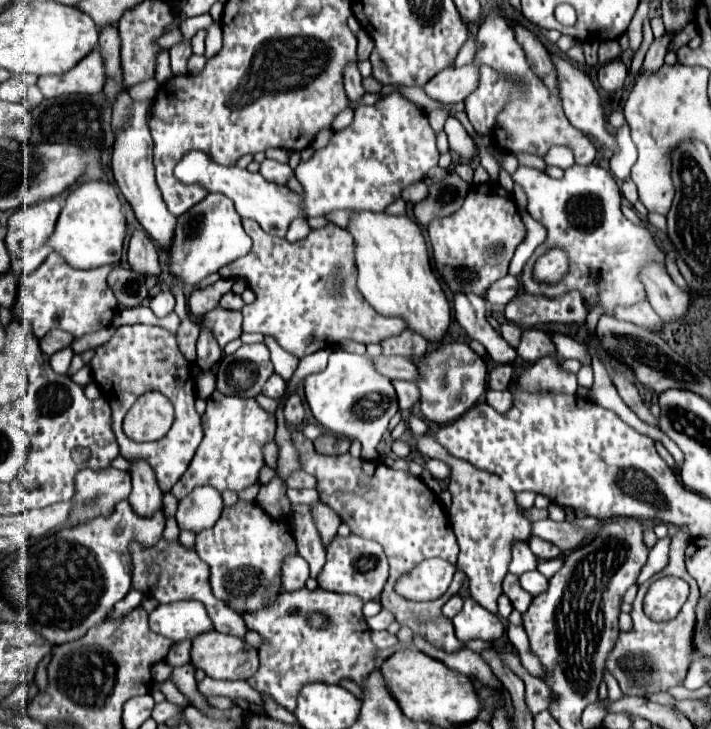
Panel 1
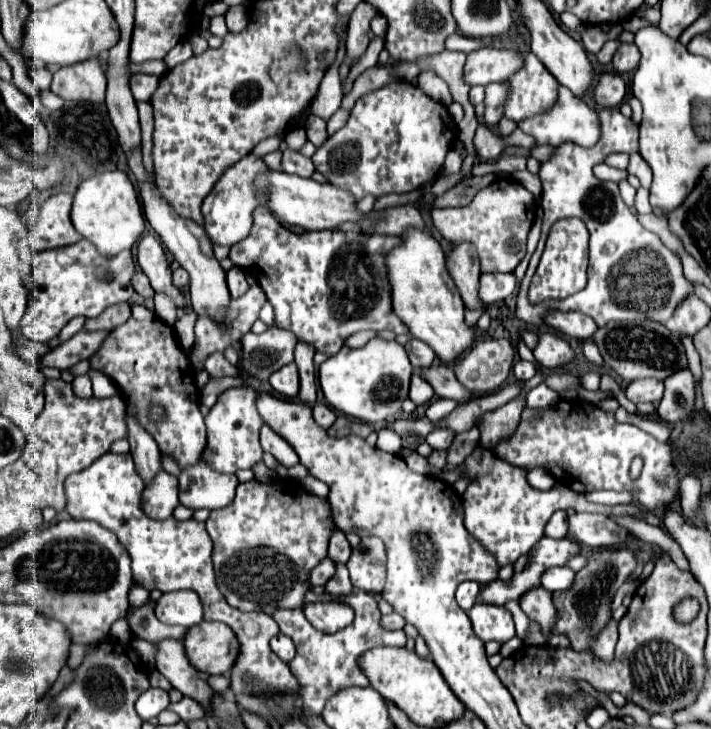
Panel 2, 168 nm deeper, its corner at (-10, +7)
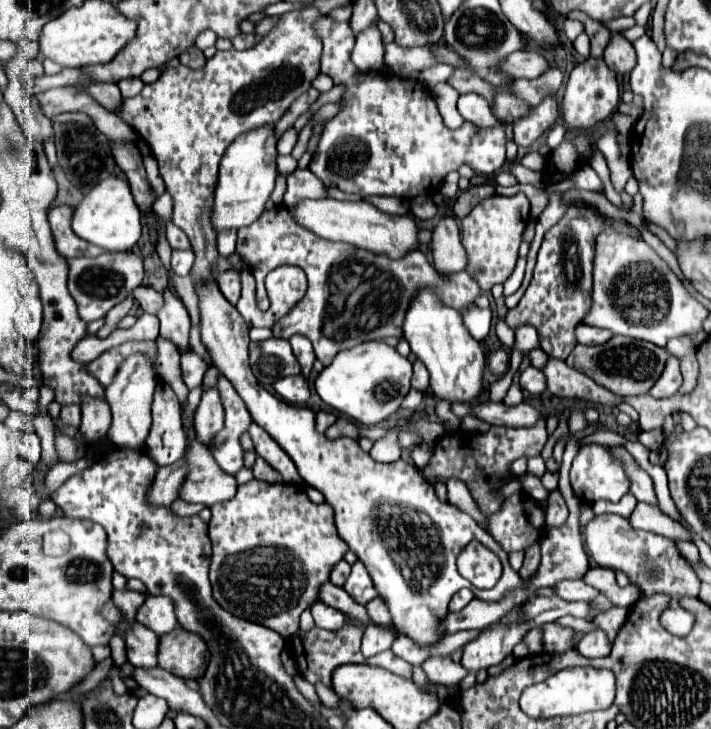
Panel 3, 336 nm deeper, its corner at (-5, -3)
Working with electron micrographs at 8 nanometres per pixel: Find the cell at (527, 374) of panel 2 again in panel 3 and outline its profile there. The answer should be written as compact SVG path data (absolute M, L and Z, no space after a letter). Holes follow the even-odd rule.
M528 367L522 375L520 375L520 387L532 395L540 395L546 391L546 377L542 375L542 369L536 367Z

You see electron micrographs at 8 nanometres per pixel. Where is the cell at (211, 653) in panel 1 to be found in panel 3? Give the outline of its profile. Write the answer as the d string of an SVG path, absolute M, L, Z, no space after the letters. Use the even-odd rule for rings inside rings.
M186 629L162 635L158 643L158 667L174 671L182 679L198 679L206 669L206 643Z

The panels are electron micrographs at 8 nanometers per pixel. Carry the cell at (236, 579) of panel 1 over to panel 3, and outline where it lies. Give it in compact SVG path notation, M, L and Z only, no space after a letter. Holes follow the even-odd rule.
M252 479L252 481L244 483L244 485L238 485L238 493L236 493L234 499L230 499L226 503L216 503L214 507L210 507L210 511L212 511L212 519L208 523L208 531L210 531L212 549L214 549L212 563L210 563L210 583L212 583L214 599L226 611L230 611L236 617L260 623L260 625L264 625L268 629L274 629L282 637L292 637L298 631L298 619L300 619L302 611L318 601L318 587L322 587L322 583L326 583L330 579L330 571L334 569L334 563L344 559L344 553L348 551L346 541L342 541L338 531L334 531L334 511L332 511L332 507L328 503L320 503L320 505L312 503L302 489L292 487L288 483L262 483L258 479Z

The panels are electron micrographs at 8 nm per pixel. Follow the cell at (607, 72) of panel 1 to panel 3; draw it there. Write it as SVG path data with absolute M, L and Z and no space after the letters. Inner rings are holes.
M612 33L604 49L604 61L616 73L630 73L636 61L632 43L622 33Z

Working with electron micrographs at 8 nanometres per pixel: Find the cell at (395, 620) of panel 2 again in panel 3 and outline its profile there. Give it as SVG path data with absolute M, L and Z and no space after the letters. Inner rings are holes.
M370 625L370 627L364 629L362 653L364 653L366 657L372 657L372 655L376 655L376 653L380 653L380 651L390 649L392 641L394 641L394 635L390 635L388 631L382 631L382 629L374 627L374 625Z

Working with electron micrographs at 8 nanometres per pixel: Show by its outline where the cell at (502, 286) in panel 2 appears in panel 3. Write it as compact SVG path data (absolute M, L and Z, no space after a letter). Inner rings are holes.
M276 205L258 221L242 227L238 231L236 251L248 259L250 271L256 277L256 303L258 309L268 309L268 295L264 289L264 277L280 265L298 265L308 277L308 291L296 307L282 317L274 327L274 337L290 339L290 335L306 335L316 351L318 361L326 367L332 359L350 347L360 343L382 339L382 337L402 337L402 319L410 299L418 287L434 287L446 307L462 309L468 303L474 303L482 293L478 283L464 271L454 275L454 279L438 279L434 267L426 261L420 251L412 251L404 259L388 259L384 255L374 255L370 251L358 249L346 243L334 243L328 239L318 239L318 235L298 227L290 209Z

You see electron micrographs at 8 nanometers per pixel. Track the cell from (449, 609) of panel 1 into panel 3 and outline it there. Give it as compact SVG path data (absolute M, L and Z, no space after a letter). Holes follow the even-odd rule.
M462 589L462 591L458 591L458 593L454 593L454 595L452 595L448 609L450 609L450 611L460 611L460 609L462 609L462 607L466 607L472 599L474 599L472 591L470 591L470 589Z

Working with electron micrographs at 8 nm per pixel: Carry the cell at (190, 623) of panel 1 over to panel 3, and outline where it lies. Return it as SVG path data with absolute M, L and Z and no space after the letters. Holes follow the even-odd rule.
M148 595L142 607L138 609L136 621L144 627L150 627L156 635L170 633L180 627L176 615L174 615L174 603L168 597L152 597Z

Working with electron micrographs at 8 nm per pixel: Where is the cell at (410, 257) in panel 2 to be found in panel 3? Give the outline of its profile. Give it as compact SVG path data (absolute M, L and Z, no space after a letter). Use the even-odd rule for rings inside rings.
M422 289L410 303L404 321L404 339L410 343L412 353L426 365L430 373L430 389L436 397L452 403L464 403L482 393L482 377L486 367L482 347L462 325L460 313L444 307L432 289Z

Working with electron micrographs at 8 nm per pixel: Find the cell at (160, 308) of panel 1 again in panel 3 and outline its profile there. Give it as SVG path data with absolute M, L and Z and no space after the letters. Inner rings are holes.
M172 249L172 269L178 275L188 275L194 263L194 253L192 251L182 251L182 249Z

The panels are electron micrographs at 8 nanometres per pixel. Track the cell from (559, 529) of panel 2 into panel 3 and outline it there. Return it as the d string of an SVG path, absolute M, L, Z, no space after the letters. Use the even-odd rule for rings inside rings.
M558 489L550 491L550 509L546 513L546 525L548 527L558 527L566 521L566 517L568 517L568 507L562 499L562 493Z

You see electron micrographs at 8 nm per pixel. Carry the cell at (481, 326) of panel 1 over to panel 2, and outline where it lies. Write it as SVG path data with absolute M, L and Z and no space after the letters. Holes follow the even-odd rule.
M471 245L455 247L447 257L447 269L453 277L461 299L469 311L487 311L487 303L479 301L479 259L477 251Z

